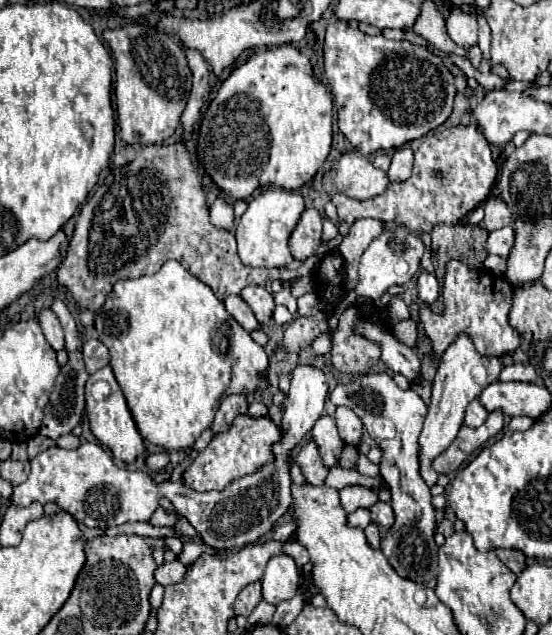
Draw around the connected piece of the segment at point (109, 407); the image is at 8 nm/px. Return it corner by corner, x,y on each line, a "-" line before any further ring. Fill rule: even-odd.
109,365
103,367
103,369
99,369
97,373
93,373
93,375
89,377
87,387
85,387
85,399
87,399
85,411
87,411
87,419
89,419
91,431
93,431
93,435
101,441
101,445
105,445
105,447
113,453
113,457
117,457
117,459
123,461
123,463
133,463
139,455
145,453
143,439
141,439
141,435
139,435
139,431
137,431
137,425
135,425
135,421
133,421
133,417
131,417
131,411
127,409
123,391
119,389
119,385
117,385
117,381
115,381
113,371
111,371
-
95,381
107,381
107,383
111,385
111,393
109,393
109,397
105,397
103,401
95,401
93,395
91,395
91,385
93,385

